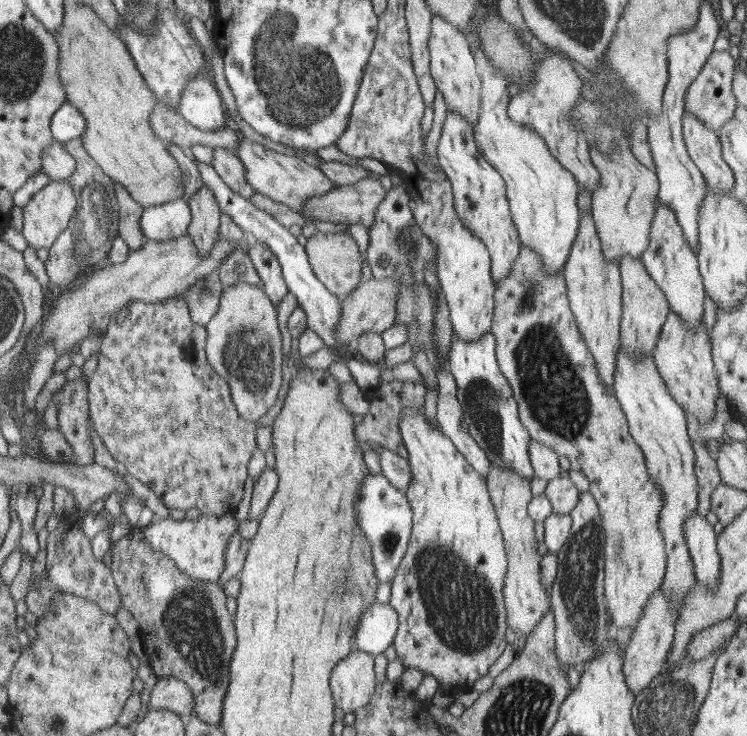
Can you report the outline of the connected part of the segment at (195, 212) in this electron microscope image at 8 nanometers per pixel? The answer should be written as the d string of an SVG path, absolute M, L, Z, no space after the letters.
M202 185L192 197L189 207L192 210L192 221L187 229L198 248L198 255L206 257L212 251L214 241L220 232L220 212L214 191L208 185Z

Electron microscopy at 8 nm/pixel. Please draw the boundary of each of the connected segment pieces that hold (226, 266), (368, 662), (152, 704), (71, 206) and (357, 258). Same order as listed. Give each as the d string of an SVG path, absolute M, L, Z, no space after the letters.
M235 249L222 260L222 264L218 266L218 274L222 284L225 287L234 286L246 282L246 284L254 284L261 286L262 279L254 268L250 256L240 249Z
M355 650L333 670L330 686L333 687L334 702L345 713L355 712L373 700L377 692L374 658L366 651Z
M164 677L155 684L147 707L148 711L168 709L186 719L193 714L194 697L183 680L176 677Z
M70 179L50 181L43 189L40 189L34 197L23 206L23 229L22 234L29 246L34 249L42 247L50 248L62 231L68 227L68 220L72 212L76 210L76 197Z
M315 232L314 235L307 238L305 250L313 266L314 274L325 283L332 294L339 298L341 303L361 284L363 280L362 256L356 240L350 234Z

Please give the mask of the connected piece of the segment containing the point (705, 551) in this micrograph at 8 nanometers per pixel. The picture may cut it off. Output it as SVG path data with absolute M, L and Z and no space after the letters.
M696 512L684 520L684 537L693 560L696 583L716 591L720 582L720 555L714 526Z

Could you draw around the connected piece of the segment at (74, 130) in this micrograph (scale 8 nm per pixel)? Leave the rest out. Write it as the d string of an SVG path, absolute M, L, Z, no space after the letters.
M68 100L61 108L62 110L58 110L53 117L52 133L54 140L65 143L80 139L86 130L85 116Z

